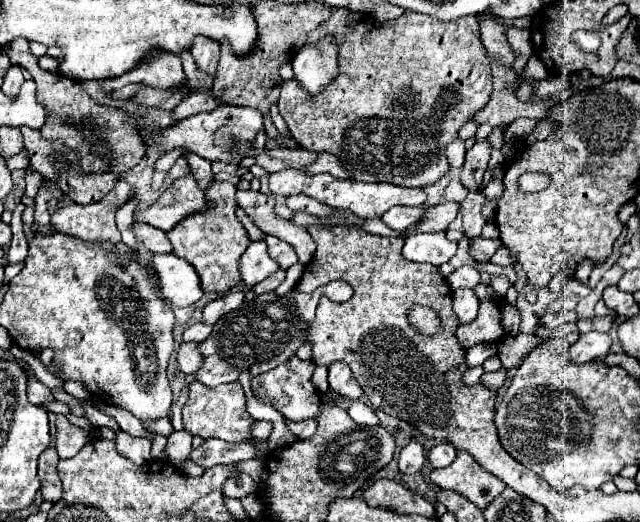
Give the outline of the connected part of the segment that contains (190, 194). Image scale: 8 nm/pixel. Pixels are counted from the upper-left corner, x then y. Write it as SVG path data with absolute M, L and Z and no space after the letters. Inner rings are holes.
M189 174L189 176L177 178L171 184L171 188L165 190L165 194L149 210L141 214L141 220L169 232L181 220L207 210L209 210L209 204L203 192L197 188L197 182Z

